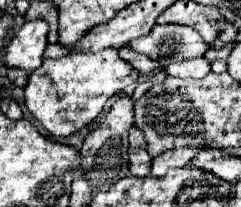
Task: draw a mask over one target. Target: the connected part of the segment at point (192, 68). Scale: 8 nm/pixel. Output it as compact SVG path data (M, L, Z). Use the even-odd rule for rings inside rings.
M191 57L191 59L175 59L167 65L167 75L173 75L173 77L181 77L181 79L187 79L187 77L205 77L205 73L211 71L209 67L209 61L205 57Z

